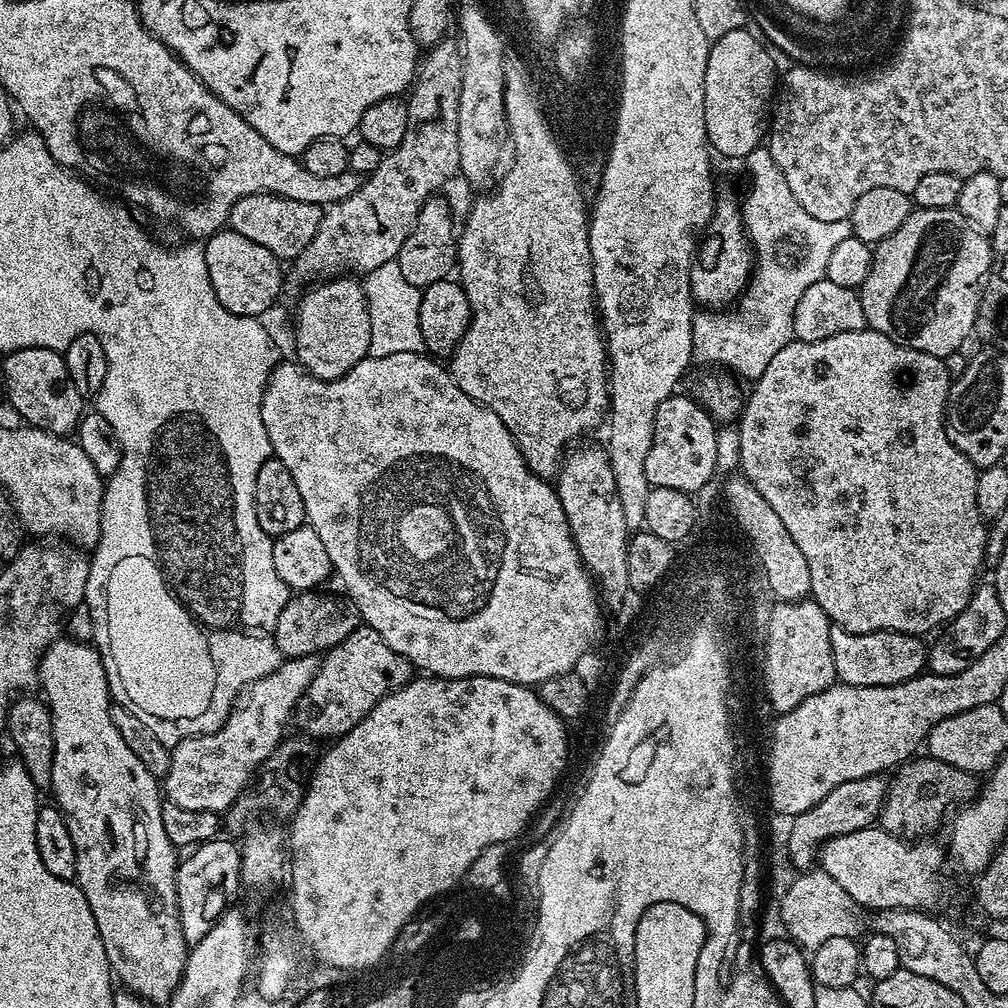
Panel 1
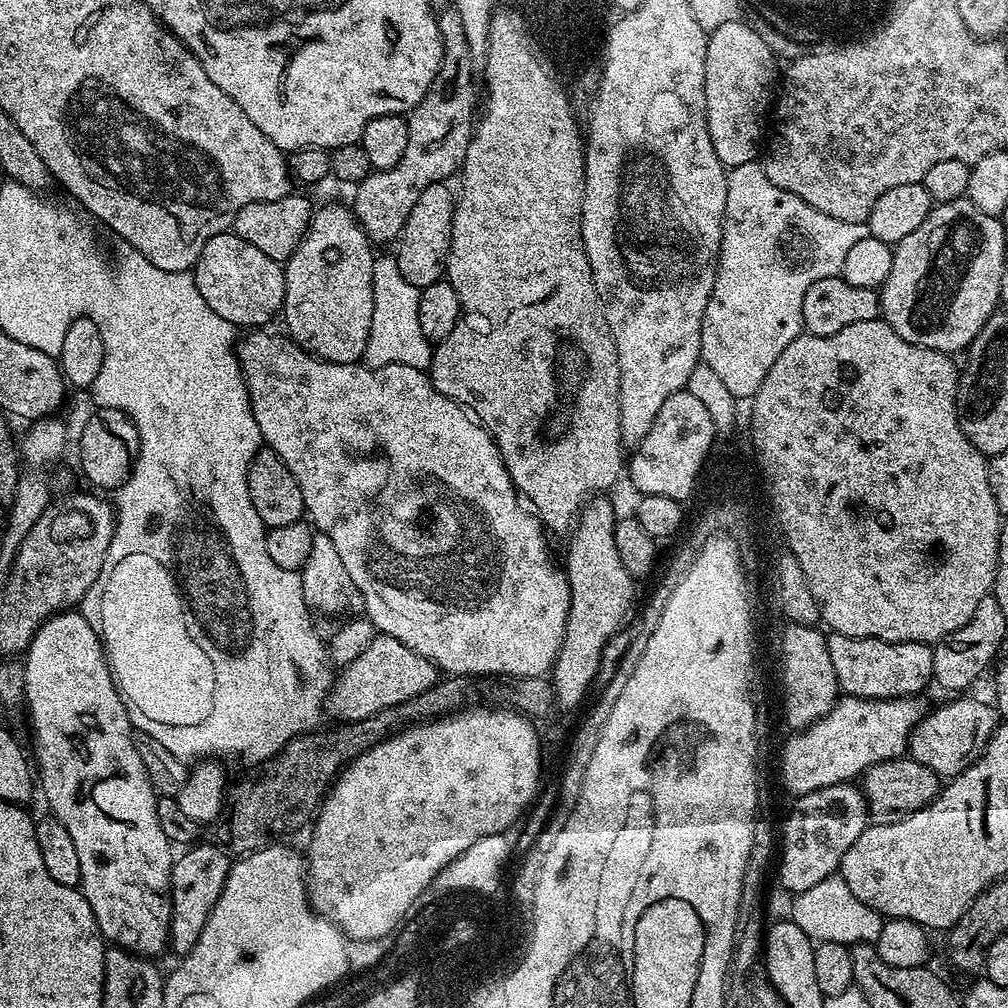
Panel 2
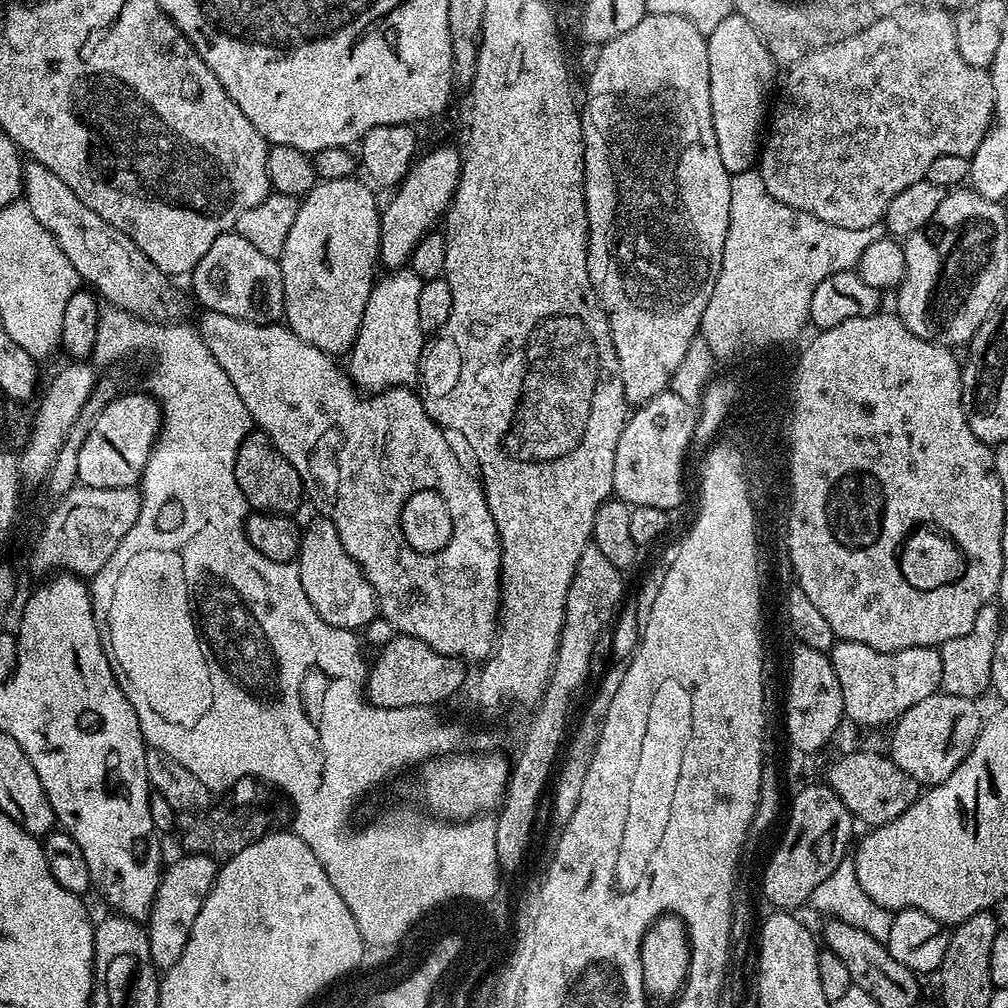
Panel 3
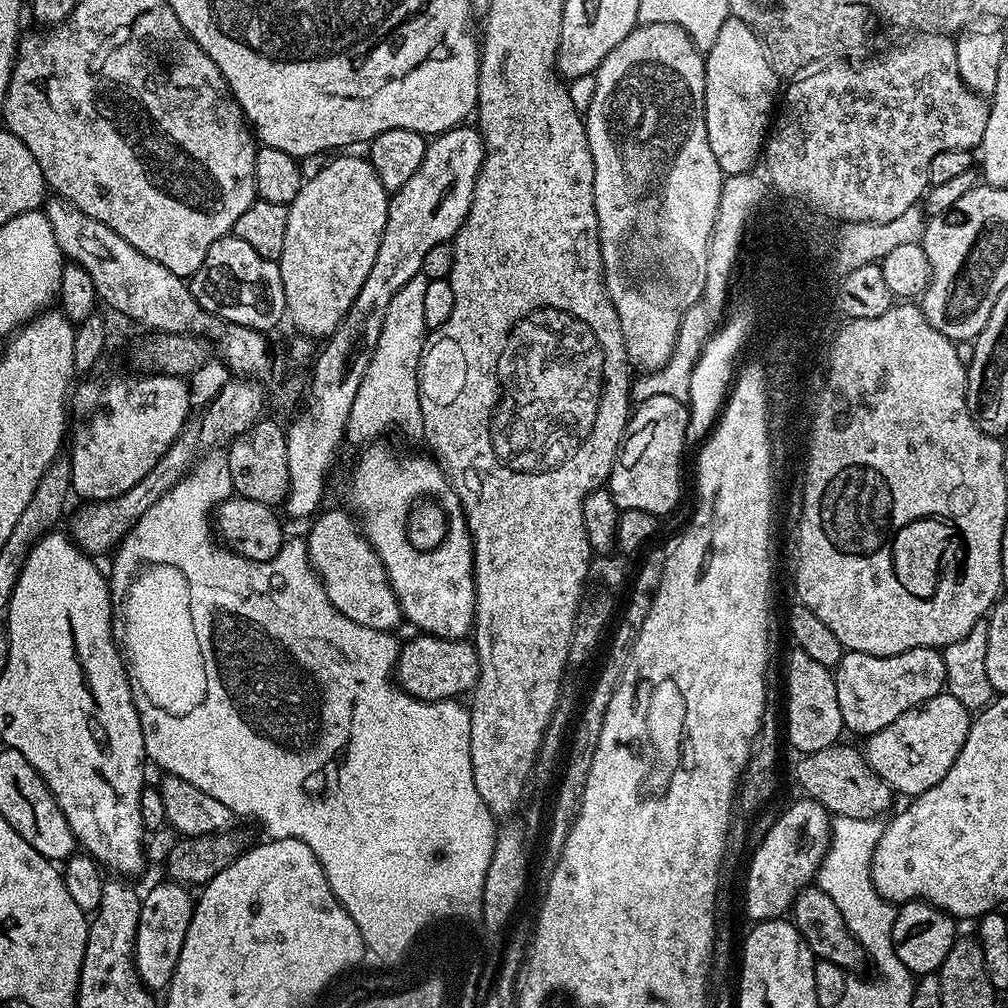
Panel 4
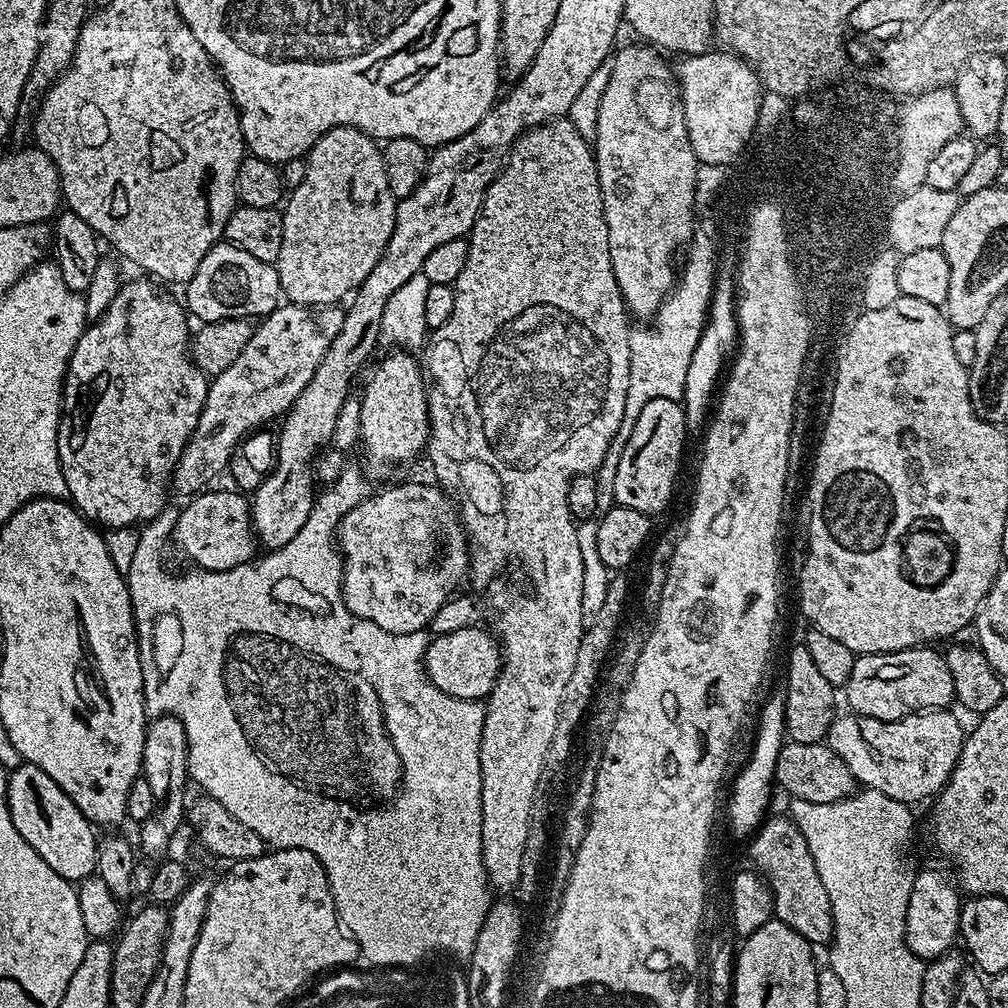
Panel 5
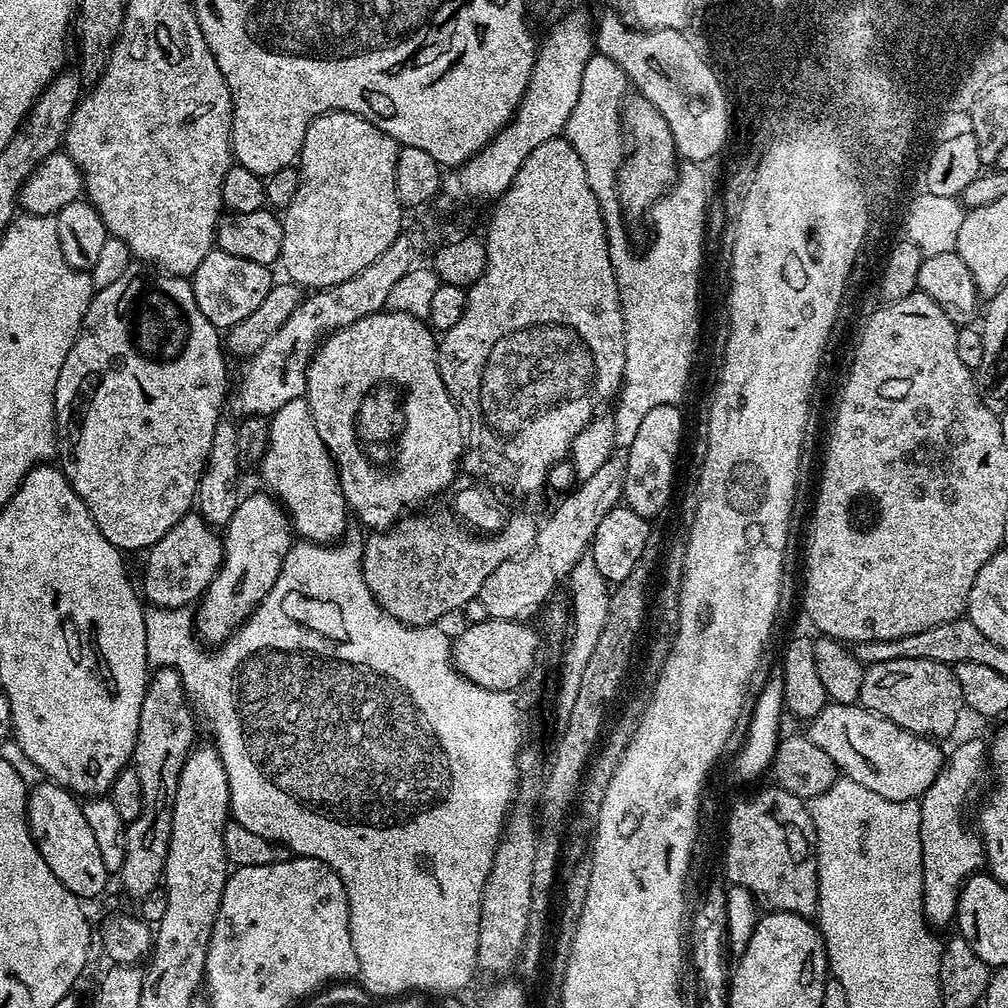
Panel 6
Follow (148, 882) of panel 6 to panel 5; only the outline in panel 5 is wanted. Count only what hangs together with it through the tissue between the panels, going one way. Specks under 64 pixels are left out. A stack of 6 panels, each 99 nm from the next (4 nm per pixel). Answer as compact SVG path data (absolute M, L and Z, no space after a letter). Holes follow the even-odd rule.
M157 716L149 719L148 727L144 729L142 779L150 782L150 790L154 793L154 810L150 814L150 818L146 818L143 824L139 825L138 852L141 857L149 856L152 862L156 862L169 855L168 847L171 846L172 839L175 838L176 831L180 828L180 823L183 825L186 820L184 787L189 787L190 784L188 739L186 730L178 718Z

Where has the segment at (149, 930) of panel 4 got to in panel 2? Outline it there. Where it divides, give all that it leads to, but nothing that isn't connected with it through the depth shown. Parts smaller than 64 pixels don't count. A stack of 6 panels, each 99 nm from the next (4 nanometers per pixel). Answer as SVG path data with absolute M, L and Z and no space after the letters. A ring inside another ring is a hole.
M211 842L189 847L185 856L177 855L172 865L172 917L168 931L168 948L183 958L191 954L218 898L224 889L230 867L229 853Z

